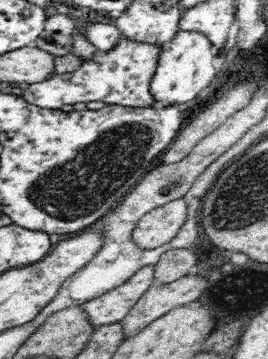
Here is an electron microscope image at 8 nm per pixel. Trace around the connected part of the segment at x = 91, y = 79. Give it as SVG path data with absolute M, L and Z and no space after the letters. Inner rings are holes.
M122 34L118 45L110 51L97 51L89 60L82 60L79 69L71 73L55 73L46 81L29 84L22 97L44 109L59 109L62 105L103 101L110 105L156 107L149 85L156 71L161 47L151 43L130 41Z

